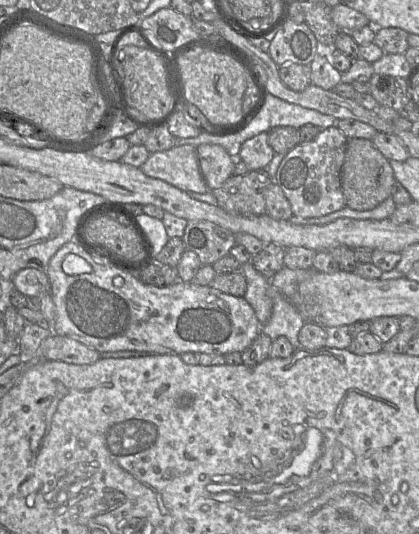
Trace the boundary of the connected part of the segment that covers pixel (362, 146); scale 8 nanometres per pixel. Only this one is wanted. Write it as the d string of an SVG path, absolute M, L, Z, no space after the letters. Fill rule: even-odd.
M365 138L348 139L344 163L341 170L341 187L345 204L354 210L370 210L391 196L396 182L389 160Z

